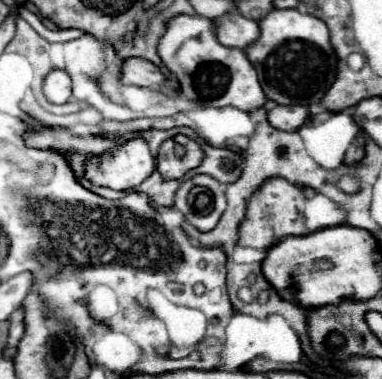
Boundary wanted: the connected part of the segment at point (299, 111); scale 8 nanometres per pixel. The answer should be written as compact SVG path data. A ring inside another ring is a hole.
M303 105L275 107L269 111L269 123L283 131L297 131L303 127L307 119L311 119L311 113L309 113L309 107L303 107Z

